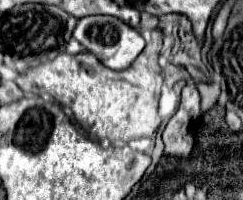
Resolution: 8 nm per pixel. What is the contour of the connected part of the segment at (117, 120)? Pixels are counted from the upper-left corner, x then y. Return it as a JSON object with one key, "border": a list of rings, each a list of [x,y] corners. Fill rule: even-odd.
{"border":[[[154,29],[144,51],[124,71],[110,71],[88,51],[71,55],[64,50],[62,55],[58,55],[50,63],[29,65],[24,75],[16,77],[16,83],[22,91],[50,95],[60,105],[70,105],[76,121],[92,139],[128,143],[138,137],[152,137],[160,127],[158,115],[158,99],[162,87],[162,69],[158,65],[160,49],[162,31]]]}

